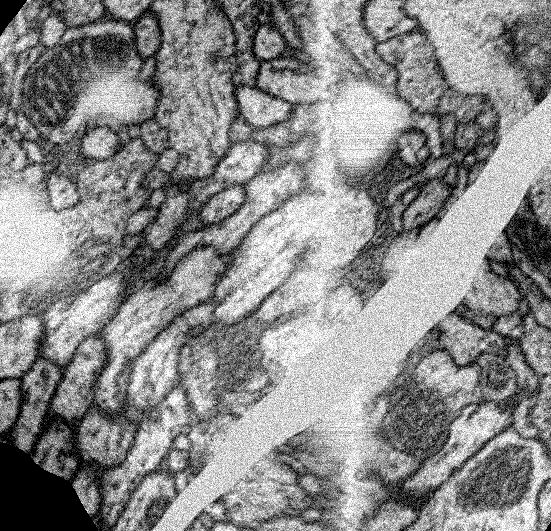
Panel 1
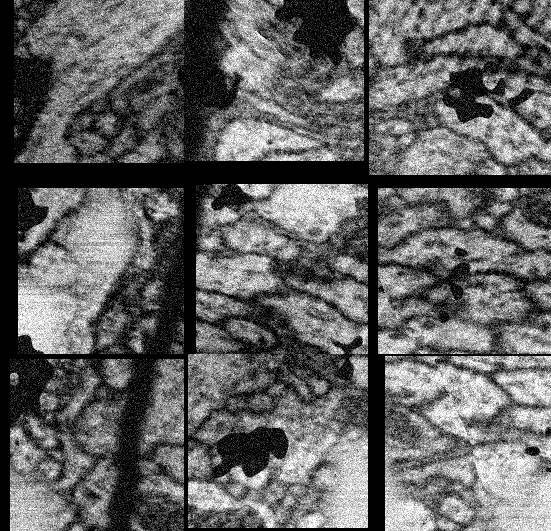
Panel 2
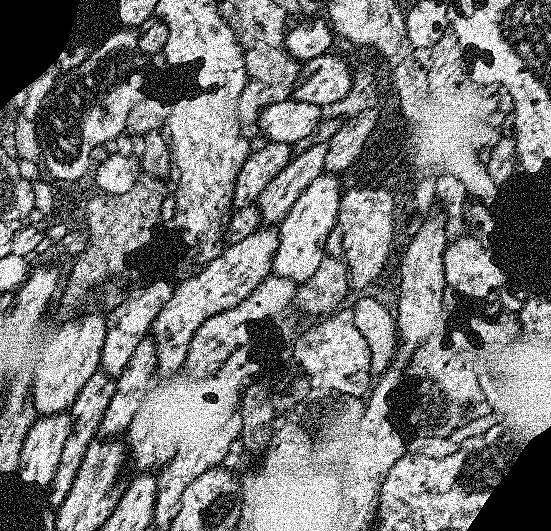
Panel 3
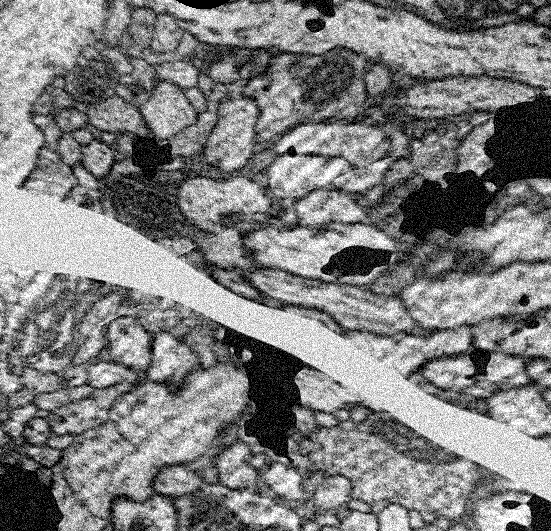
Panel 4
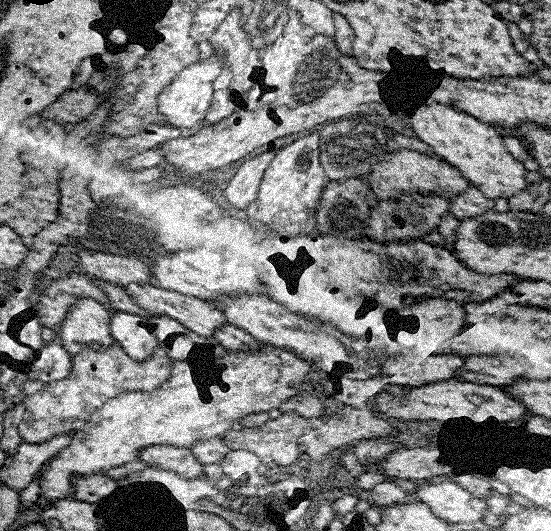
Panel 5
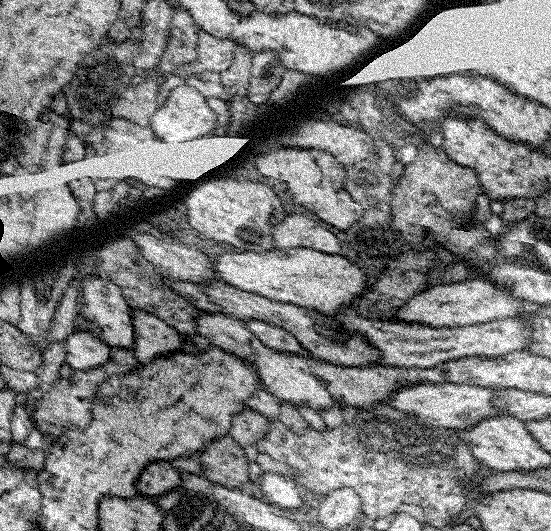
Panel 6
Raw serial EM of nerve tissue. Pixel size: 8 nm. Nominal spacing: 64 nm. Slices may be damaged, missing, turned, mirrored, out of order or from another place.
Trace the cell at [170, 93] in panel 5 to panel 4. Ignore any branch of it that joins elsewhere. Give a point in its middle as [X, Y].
[171, 109]

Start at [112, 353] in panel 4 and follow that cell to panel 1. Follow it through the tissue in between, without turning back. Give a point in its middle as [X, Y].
[289, 81]

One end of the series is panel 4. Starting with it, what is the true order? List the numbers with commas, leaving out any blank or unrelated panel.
4, 6, 1, 2, 3, 5

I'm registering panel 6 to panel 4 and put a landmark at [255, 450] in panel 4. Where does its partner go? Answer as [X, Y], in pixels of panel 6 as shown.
[252, 455]

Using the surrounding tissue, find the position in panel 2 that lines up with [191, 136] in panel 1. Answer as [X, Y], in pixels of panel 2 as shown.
[205, 388]

